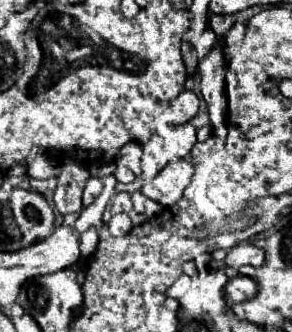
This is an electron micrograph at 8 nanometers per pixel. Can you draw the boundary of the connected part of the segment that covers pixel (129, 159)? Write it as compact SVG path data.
M138 143L124 145L124 147L118 151L116 165L124 165L124 167L128 167L136 177L142 177L142 169L140 169L140 155L142 155L142 147L140 147Z

